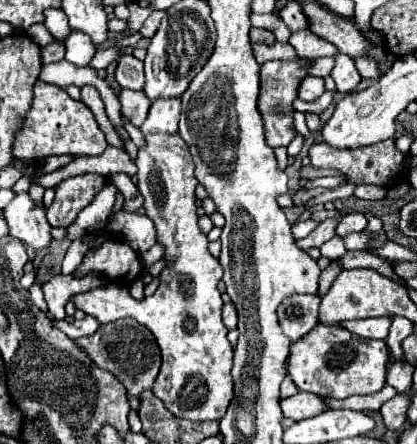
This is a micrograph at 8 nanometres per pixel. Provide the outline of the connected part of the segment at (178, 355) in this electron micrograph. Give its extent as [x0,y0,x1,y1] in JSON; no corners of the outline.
[70,134,234,420]

